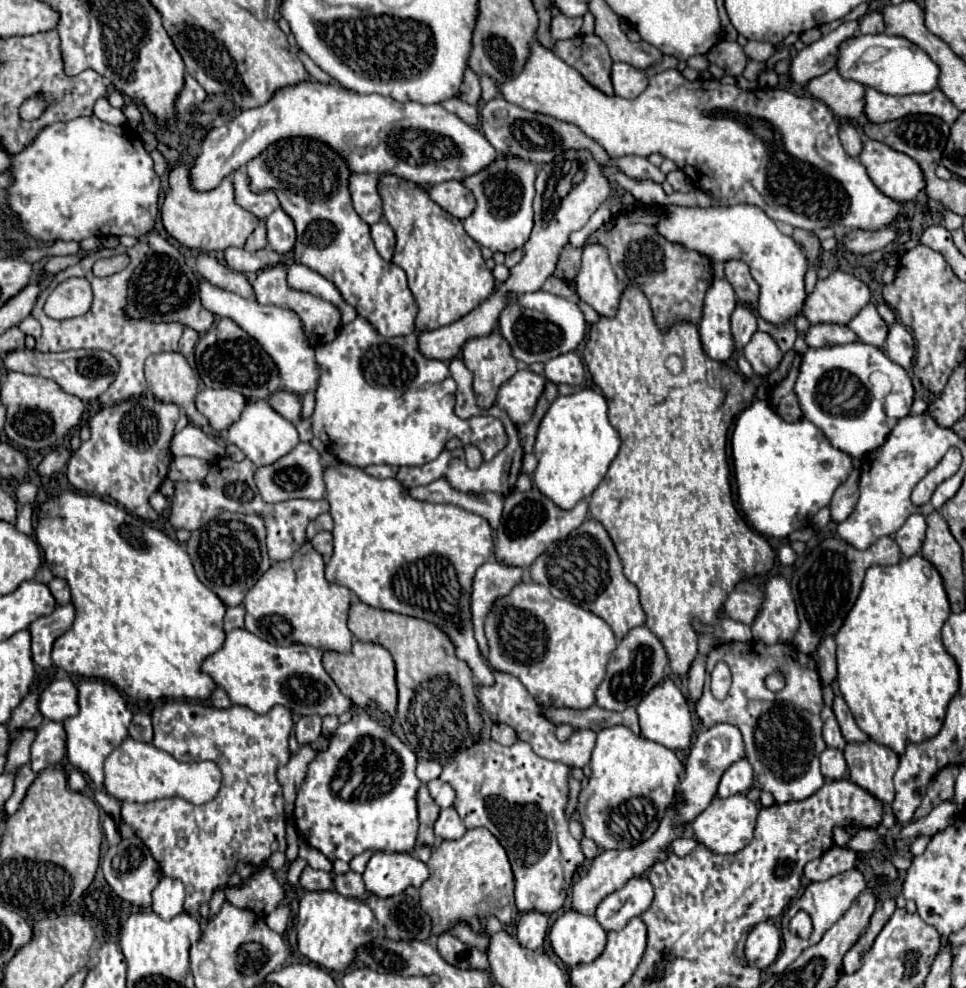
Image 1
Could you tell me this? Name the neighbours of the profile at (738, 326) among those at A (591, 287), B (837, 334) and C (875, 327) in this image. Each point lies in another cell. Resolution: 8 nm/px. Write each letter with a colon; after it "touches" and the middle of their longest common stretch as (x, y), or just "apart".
A: apart
B: apart
C: apart

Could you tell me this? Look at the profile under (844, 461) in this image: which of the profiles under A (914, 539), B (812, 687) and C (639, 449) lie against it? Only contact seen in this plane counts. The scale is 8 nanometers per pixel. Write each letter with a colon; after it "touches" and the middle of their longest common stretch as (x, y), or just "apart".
A: apart
B: apart
C: touches (737, 502)

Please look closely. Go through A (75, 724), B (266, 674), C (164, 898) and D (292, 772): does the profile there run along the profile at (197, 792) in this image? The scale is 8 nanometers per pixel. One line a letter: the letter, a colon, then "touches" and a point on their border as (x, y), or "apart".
A: touches (107, 757)
B: apart
C: apart
D: apart

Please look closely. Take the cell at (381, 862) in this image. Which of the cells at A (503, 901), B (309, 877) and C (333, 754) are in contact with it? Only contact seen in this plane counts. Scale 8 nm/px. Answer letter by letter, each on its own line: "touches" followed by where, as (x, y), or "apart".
A: touches (429, 876)
B: apart
C: touches (393, 852)

